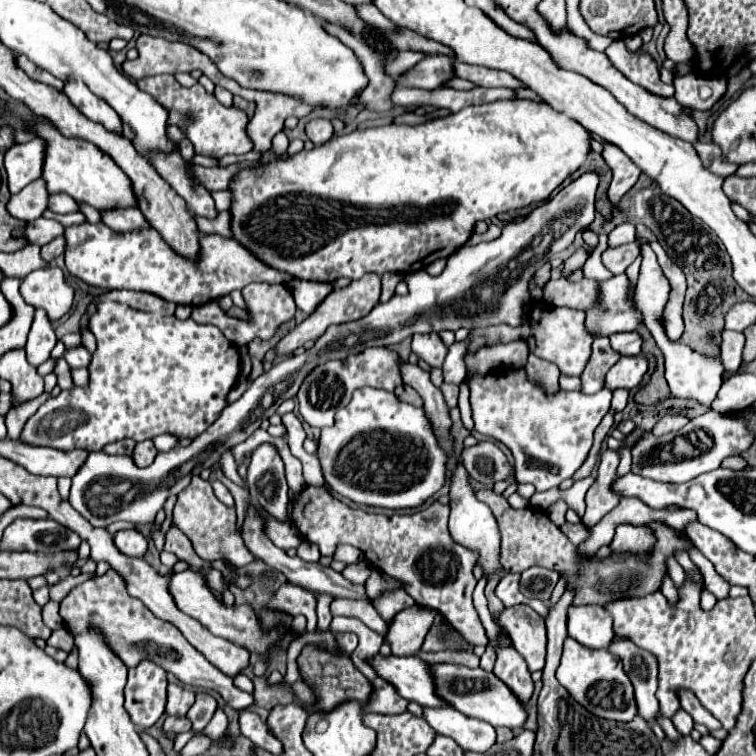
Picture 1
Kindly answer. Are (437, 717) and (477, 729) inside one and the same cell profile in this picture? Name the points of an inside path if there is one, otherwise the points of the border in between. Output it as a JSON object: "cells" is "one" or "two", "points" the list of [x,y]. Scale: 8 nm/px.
{"cells":"one","points":[[457,724]]}

